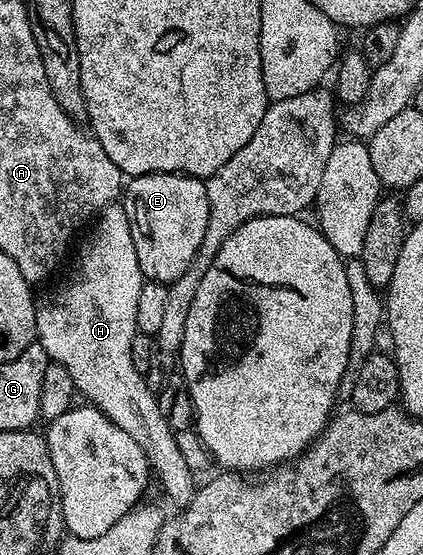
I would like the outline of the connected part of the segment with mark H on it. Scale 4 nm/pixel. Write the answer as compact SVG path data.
M114 202L104 209L96 217L95 223L92 225L93 237L85 244L85 249L77 256L77 265L73 268L73 273L69 276L69 281L58 290L53 296L53 301L50 304L41 304L37 310L37 335L36 339L43 346L43 350L49 355L50 361L54 364L61 364L67 370L67 374L71 374L73 379L73 387L78 393L81 392L86 396L88 403L92 407L98 408L111 422L115 422L115 426L119 426L119 430L123 430L123 434L127 434L137 444L137 447L141 449L146 460L149 461L152 469L161 475L161 484L165 487L165 492L169 496L182 496L182 498L188 497L190 493L194 491L195 483L193 484L193 476L189 473L189 464L185 461L185 456L181 453L181 448L177 445L178 437L175 435L172 428L169 427L169 421L166 413L157 405L158 397L148 388L148 382L146 377L137 369L135 362L131 358L131 342L135 338L137 331L137 323L135 322L135 306L139 303L139 290L143 283L143 277L141 275L141 267L139 266L139 258L135 254L135 242L131 238L131 226L129 225L129 219L125 213L124 207L120 203Z

